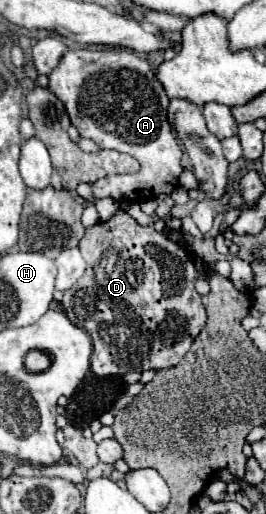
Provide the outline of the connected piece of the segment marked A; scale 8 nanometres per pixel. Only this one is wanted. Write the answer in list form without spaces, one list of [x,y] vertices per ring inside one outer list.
[[[120,48],[116,50],[68,50],[60,64],[50,74],[48,88],[64,102],[66,112],[72,124],[78,128],[80,136],[92,138],[100,148],[126,152],[140,162],[140,170],[136,174],[114,174],[98,178],[94,186],[94,198],[114,198],[118,202],[142,202],[148,198],[158,198],[160,194],[172,194],[178,184],[180,174],[186,170],[182,166],[182,148],[176,142],[172,128],[168,124],[168,96],[158,82],[150,64],[132,50]]]

